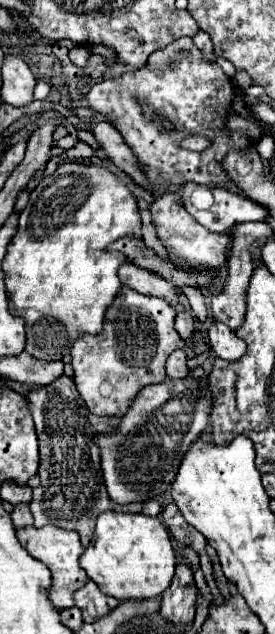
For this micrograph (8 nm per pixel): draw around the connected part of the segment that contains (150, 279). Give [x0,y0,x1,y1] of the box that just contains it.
[119,262,181,306]

